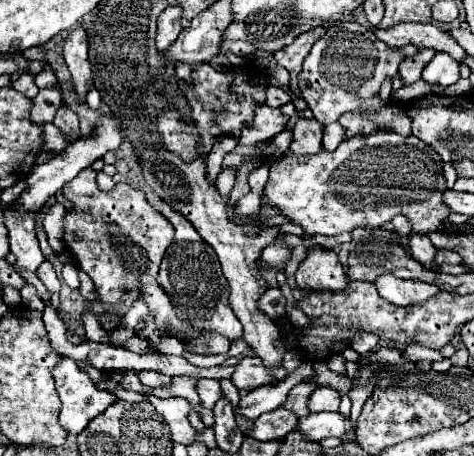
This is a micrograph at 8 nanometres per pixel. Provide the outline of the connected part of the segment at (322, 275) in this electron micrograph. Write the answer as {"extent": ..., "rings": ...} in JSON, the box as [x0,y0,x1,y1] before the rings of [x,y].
{"extent":[296,248,348,292],"rings":[[[310,248],[308,256],[302,260],[296,282],[298,288],[314,292],[314,290],[332,290],[340,292],[348,286],[346,270],[338,262],[338,256],[326,248]]]}

